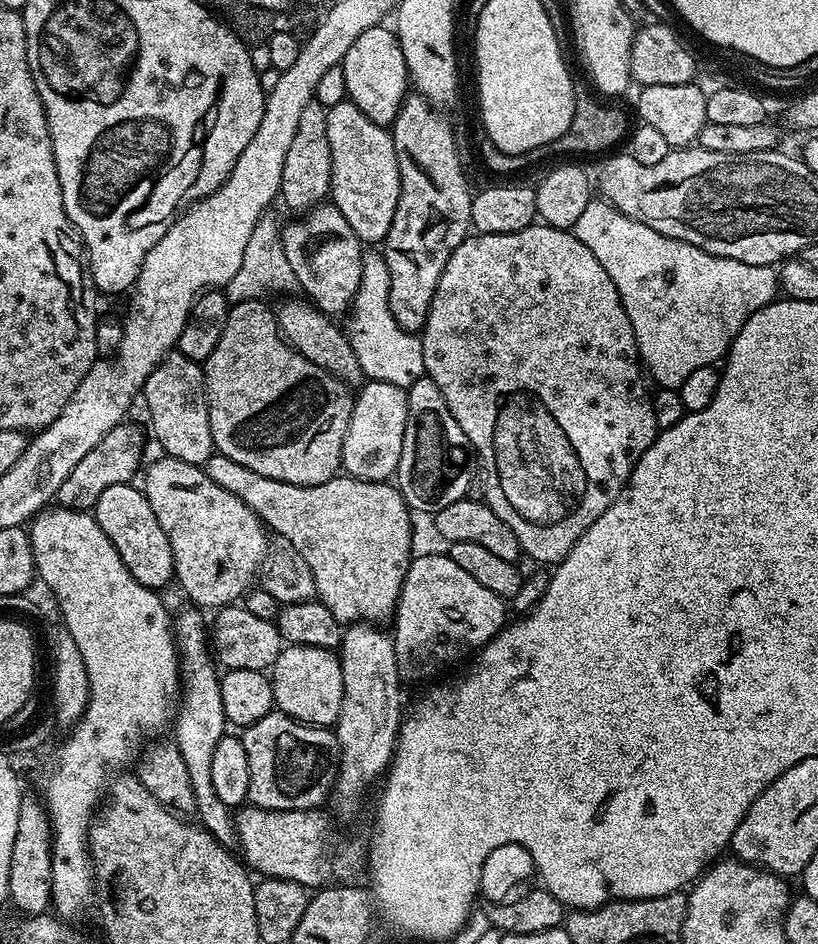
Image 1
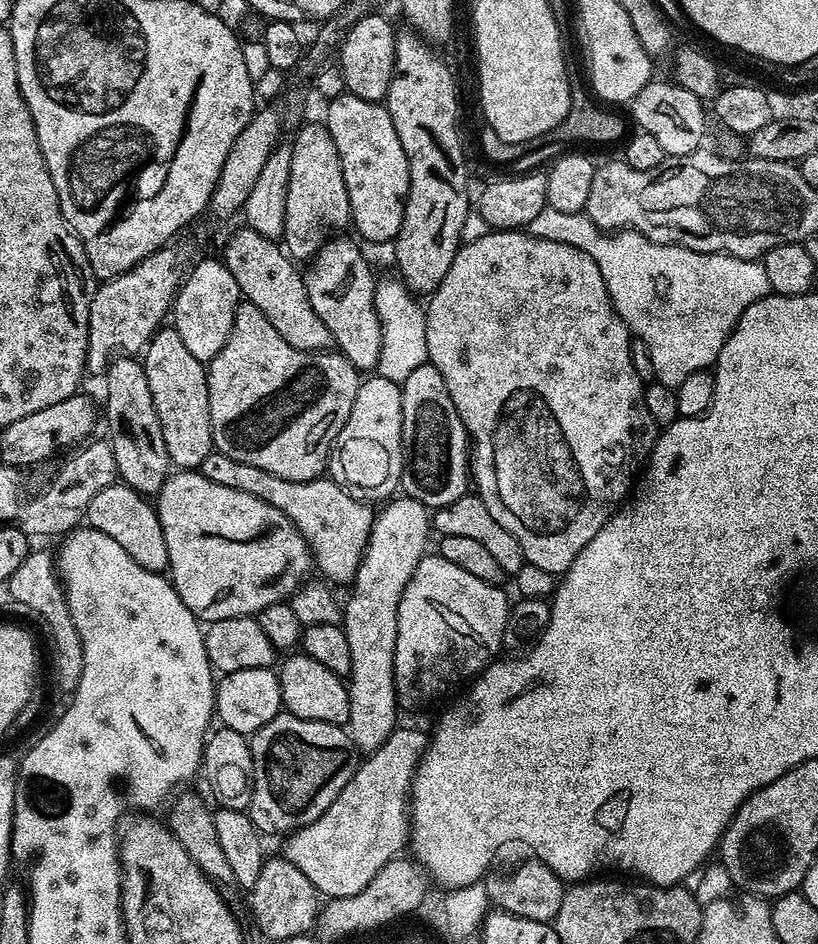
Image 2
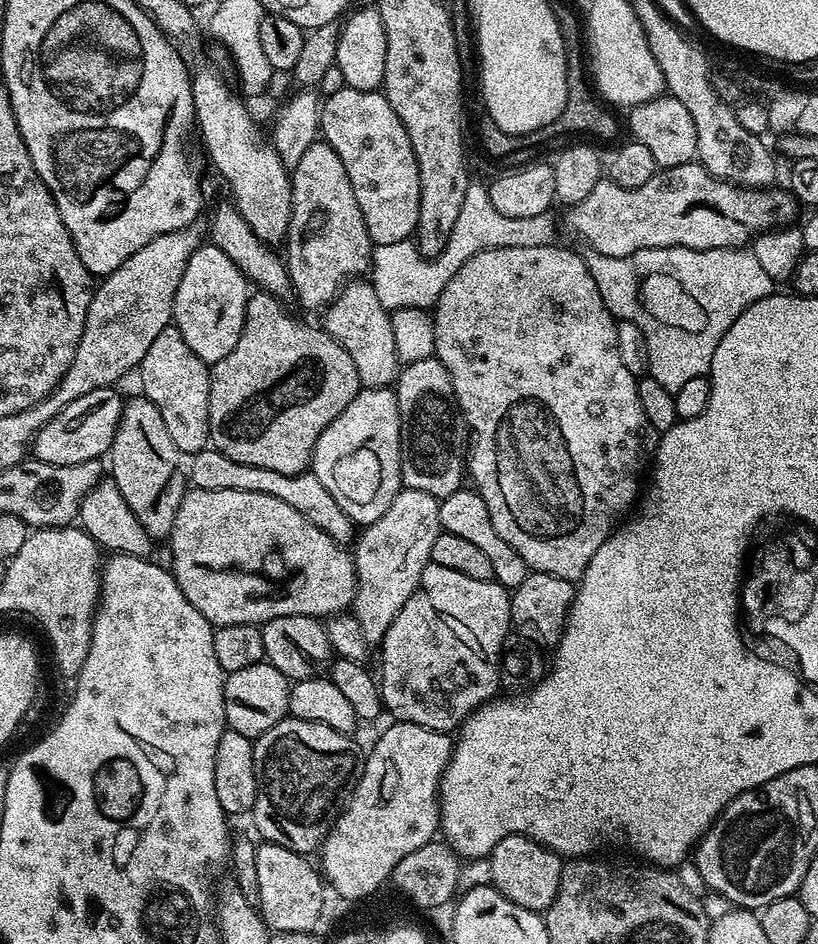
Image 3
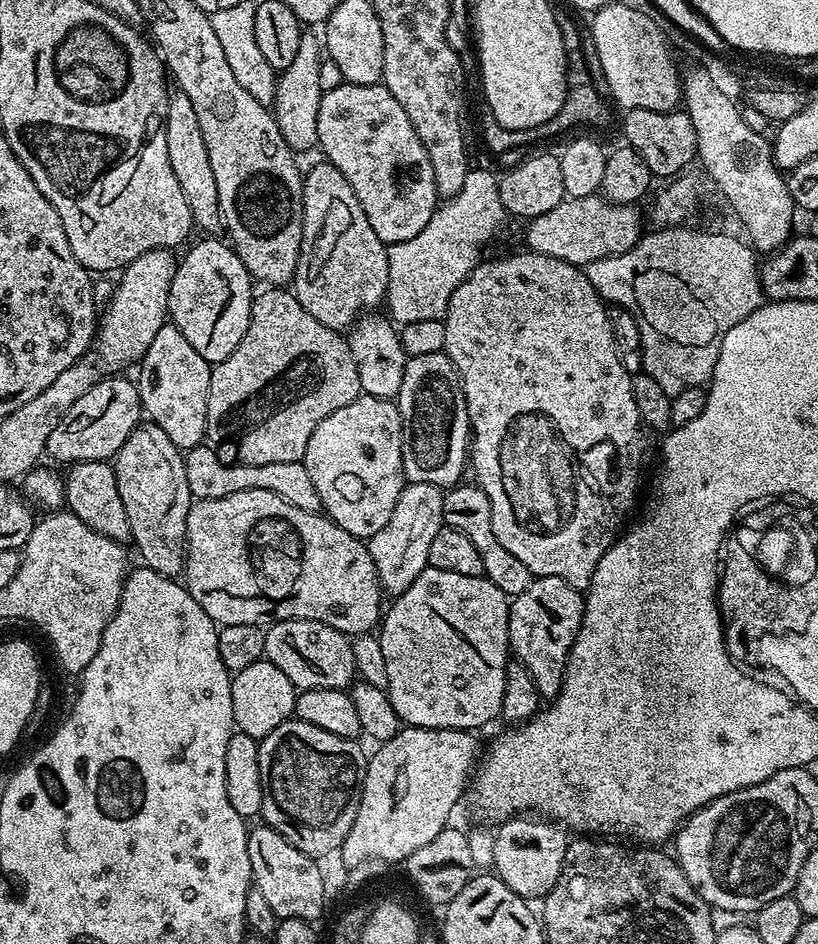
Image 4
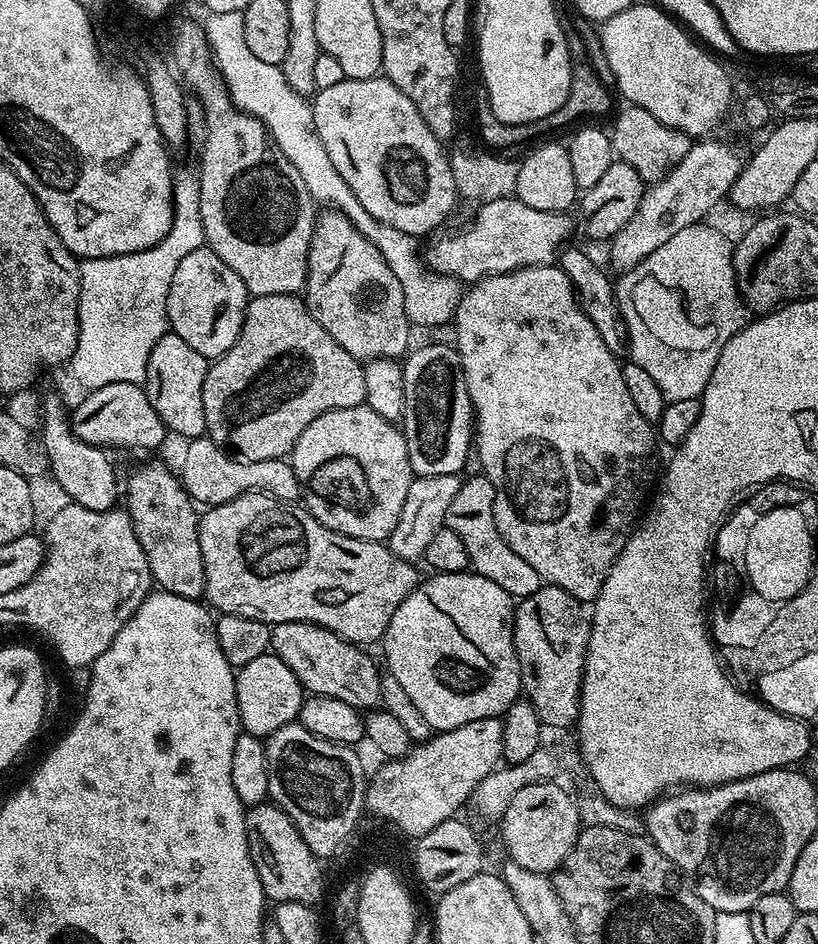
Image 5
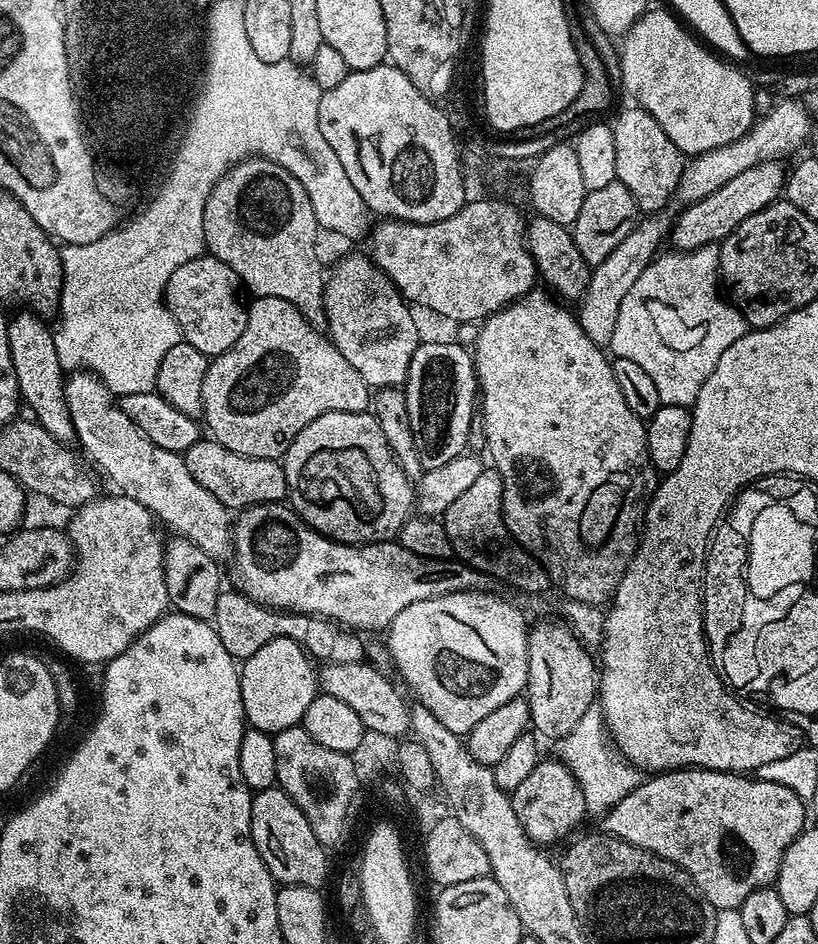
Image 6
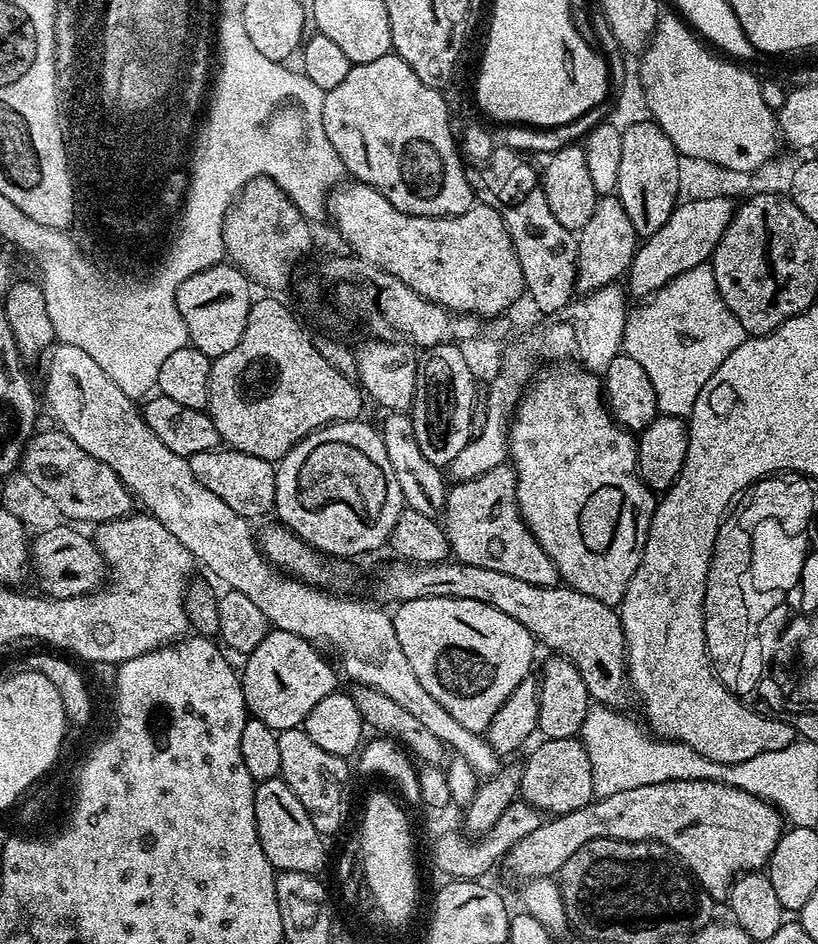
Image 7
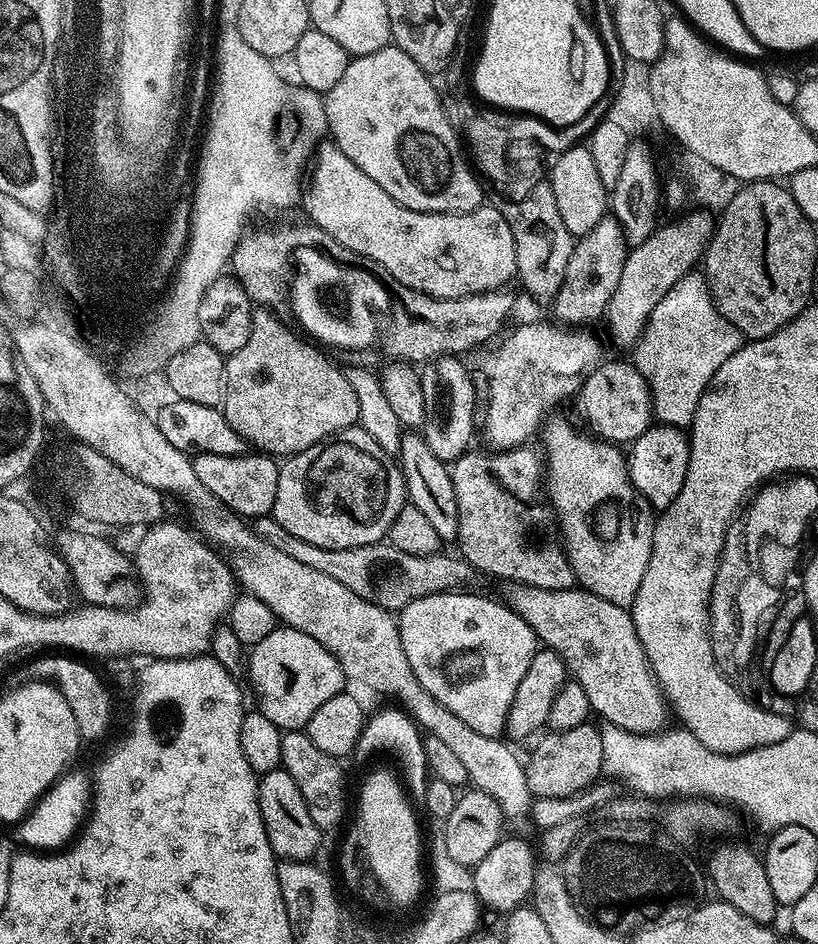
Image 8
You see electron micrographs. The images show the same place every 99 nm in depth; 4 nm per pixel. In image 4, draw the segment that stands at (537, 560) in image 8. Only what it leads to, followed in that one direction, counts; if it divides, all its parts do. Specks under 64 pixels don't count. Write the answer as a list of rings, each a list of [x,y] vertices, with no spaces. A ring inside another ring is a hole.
[[[461,482],[444,492],[444,522],[449,528],[462,530],[462,534],[466,534],[470,542],[474,542],[478,554],[482,554],[484,576],[494,582],[494,586],[498,586],[498,590],[502,590],[505,596],[517,596],[522,594],[522,590],[526,590],[526,586],[530,586],[534,579],[532,571],[522,566],[522,562],[518,562],[518,558],[514,558],[514,554],[510,554],[510,550],[506,550],[502,542],[498,542],[498,537],[494,534],[490,498],[486,498],[484,491],[475,483]]]

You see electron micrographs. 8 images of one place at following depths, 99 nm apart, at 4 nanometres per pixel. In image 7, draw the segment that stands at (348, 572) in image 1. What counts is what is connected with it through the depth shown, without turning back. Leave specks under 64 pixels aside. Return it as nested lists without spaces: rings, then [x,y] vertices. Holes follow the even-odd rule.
[[[221,446],[202,450],[198,454],[187,457],[190,474],[210,490],[210,494],[218,494],[230,510],[240,516],[264,516],[271,513],[276,506],[276,469],[273,461],[254,458],[254,454],[242,454],[235,448]]]

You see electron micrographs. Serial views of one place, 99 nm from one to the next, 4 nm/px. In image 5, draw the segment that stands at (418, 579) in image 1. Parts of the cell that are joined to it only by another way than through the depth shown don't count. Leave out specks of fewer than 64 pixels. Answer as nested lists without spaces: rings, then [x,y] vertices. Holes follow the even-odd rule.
[[[471,570],[463,572],[441,572],[429,575],[423,582],[417,584],[414,591],[394,610],[394,618],[390,618],[390,626],[384,632],[382,647],[384,656],[388,659],[387,671],[394,674],[394,678],[404,687],[406,694],[410,694],[410,702],[418,708],[418,714],[426,718],[428,725],[436,732],[449,732],[458,726],[466,726],[466,722],[474,722],[482,718],[503,717],[504,713],[515,703],[521,695],[520,687],[520,663],[518,654],[514,650],[514,630],[512,629],[512,618],[514,615],[514,600],[502,590],[502,586],[494,586],[490,578],[482,578]]]

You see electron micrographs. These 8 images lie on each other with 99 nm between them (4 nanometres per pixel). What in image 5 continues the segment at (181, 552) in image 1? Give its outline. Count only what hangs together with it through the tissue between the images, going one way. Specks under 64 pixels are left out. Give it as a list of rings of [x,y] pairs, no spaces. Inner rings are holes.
[[[247,492],[225,504],[211,505],[205,512],[198,520],[204,563],[203,599],[220,614],[238,614],[269,626],[304,620],[337,632],[354,645],[369,646],[375,640],[383,641],[394,610],[422,580],[416,573],[417,565],[399,560],[387,543],[338,534],[322,526],[299,503],[280,500],[267,492]]]

